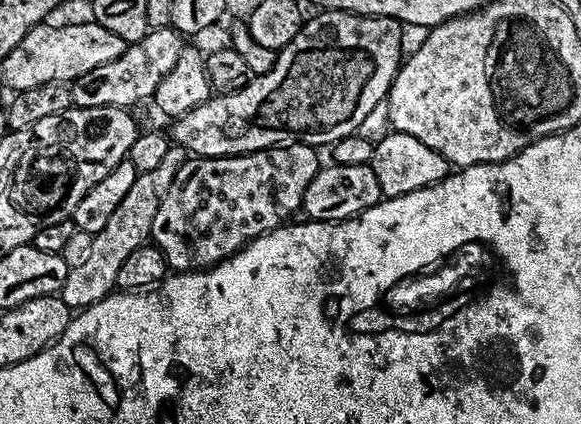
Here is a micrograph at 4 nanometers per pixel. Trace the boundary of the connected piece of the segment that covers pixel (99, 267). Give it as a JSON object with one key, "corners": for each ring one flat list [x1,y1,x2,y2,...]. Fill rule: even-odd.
{"corners":[[172,144,171,149,165,151,165,156,162,157,158,167,153,167,153,171,145,171,136,176,133,187,129,187,125,199,117,203,117,211,113,211,109,223,105,223,101,231,94,233,93,247,89,255,78,267,67,270,65,287,61,287,57,295,72,311,88,309,93,303,116,292,118,269,125,264,125,258,128,255,137,251,137,247,148,244,153,219,157,216,157,207,161,207,161,199,165,199,165,191,169,191,177,171,183,166,183,162,188,160,188,157,186,149]]}

